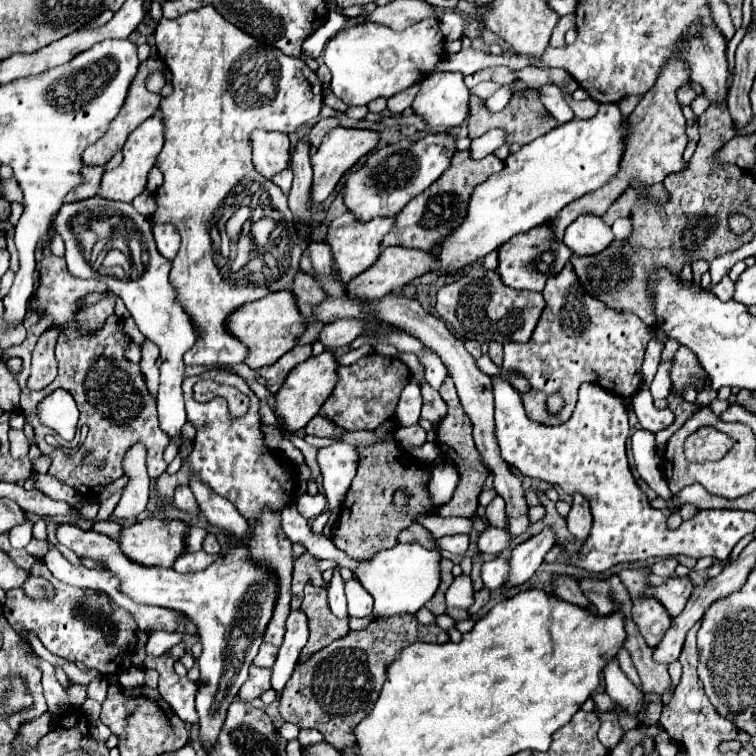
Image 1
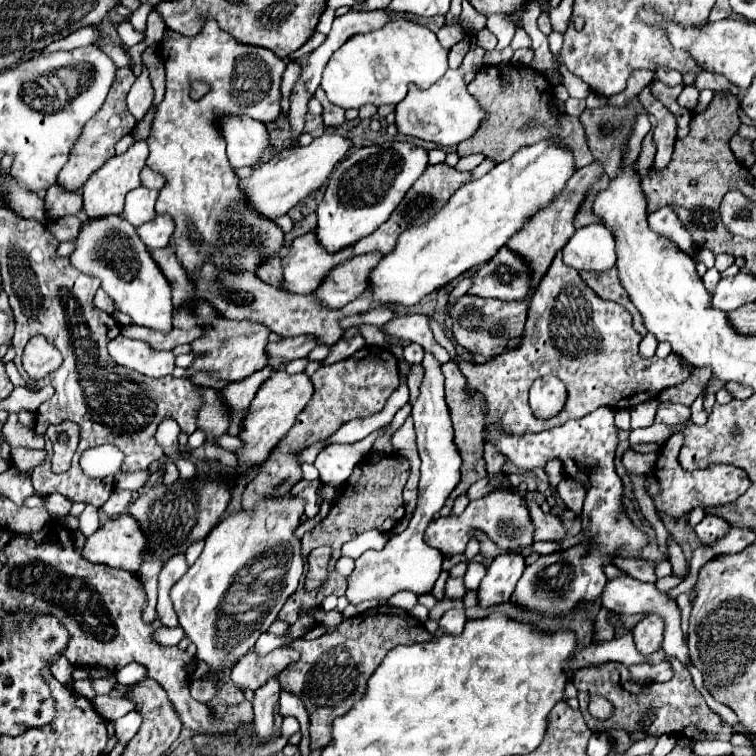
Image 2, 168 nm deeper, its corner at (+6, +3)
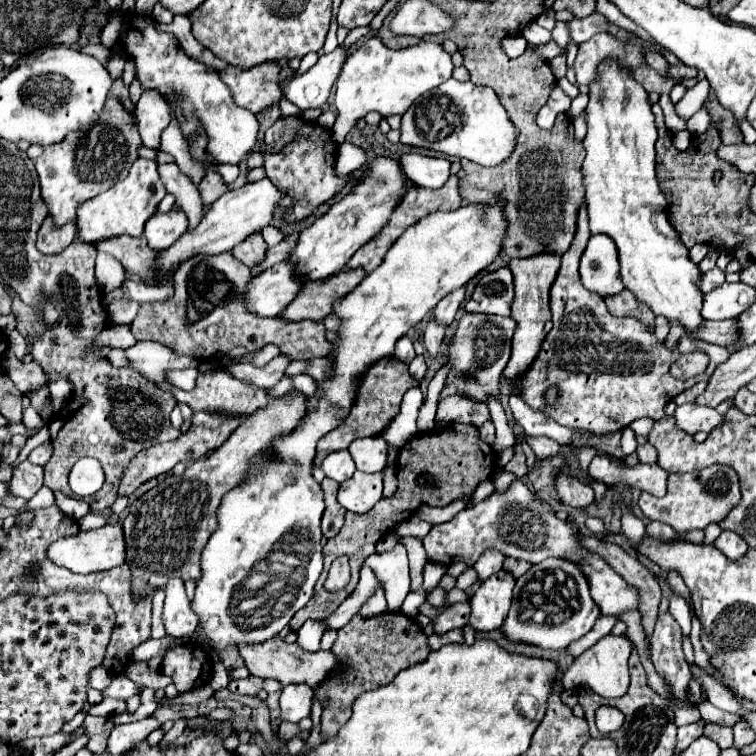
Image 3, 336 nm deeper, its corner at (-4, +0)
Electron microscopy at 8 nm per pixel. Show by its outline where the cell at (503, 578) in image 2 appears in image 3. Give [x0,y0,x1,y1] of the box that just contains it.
[469,569,515,631]

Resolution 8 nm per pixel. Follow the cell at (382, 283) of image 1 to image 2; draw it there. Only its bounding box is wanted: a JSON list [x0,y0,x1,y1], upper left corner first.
[315,254,381,308]

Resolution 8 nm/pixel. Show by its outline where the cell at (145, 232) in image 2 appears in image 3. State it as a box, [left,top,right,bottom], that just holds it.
[143,209,187,253]

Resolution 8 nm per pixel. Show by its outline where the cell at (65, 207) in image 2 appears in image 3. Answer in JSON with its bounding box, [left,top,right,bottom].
[37,217,75,255]

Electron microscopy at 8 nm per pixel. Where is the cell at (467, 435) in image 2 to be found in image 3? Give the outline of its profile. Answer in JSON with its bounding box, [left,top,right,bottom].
[289,423,497,631]

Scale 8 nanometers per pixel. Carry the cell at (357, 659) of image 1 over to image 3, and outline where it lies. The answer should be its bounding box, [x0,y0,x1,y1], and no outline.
[313,611,431,741]

